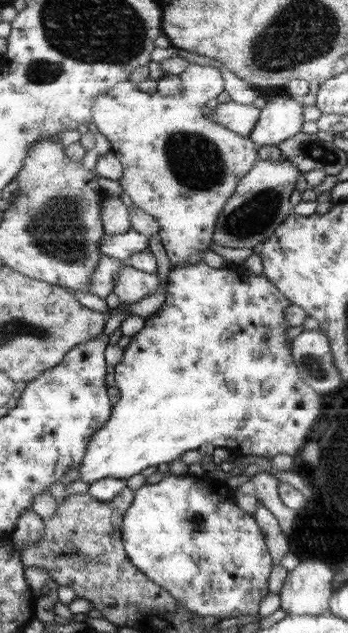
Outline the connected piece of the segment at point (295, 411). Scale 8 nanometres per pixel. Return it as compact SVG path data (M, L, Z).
M202 260L198 263L177 266L169 271L166 284L165 304L159 312L145 319L145 328L131 337L130 346L124 349L123 360L115 365L115 383L121 397L114 405L112 416L100 430L97 430L89 441L85 460L82 466L77 468L81 473L83 482L97 482L101 478L122 478L127 480L135 474L141 473L148 466L167 464L180 458L187 451L198 450L205 444L211 444L217 448L227 449L232 459L241 458L245 455L266 457L270 460L273 456L295 454L301 450L301 446L307 440L307 434L311 426L317 422L321 410L323 410L323 398L319 392L315 392L311 386L301 380L300 368L293 359L291 342L287 340L285 332L289 330L289 324L285 322L285 309L291 305L291 301L277 288L268 276L250 273L241 268L241 272L234 272L223 266L213 268Z

